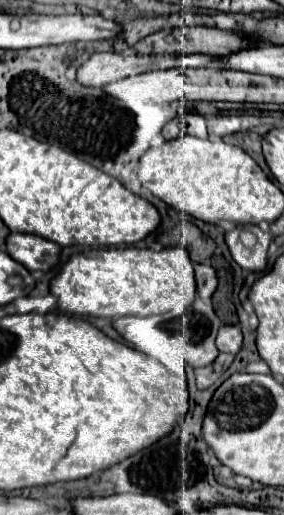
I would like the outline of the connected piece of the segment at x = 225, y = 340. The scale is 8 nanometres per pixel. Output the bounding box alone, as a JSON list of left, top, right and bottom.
[217,326,243,354]

